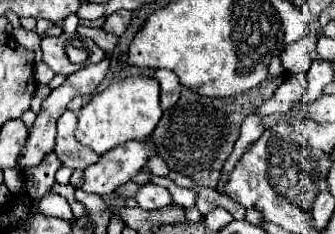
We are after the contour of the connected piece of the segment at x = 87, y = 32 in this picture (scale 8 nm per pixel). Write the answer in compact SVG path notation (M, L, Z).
M80 25L80 27L78 27L78 33L80 33L82 37L94 39L94 41L98 43L98 47L102 47L106 53L112 53L114 47L116 47L116 43L118 43L118 35L106 33L104 29L90 29L90 27Z

